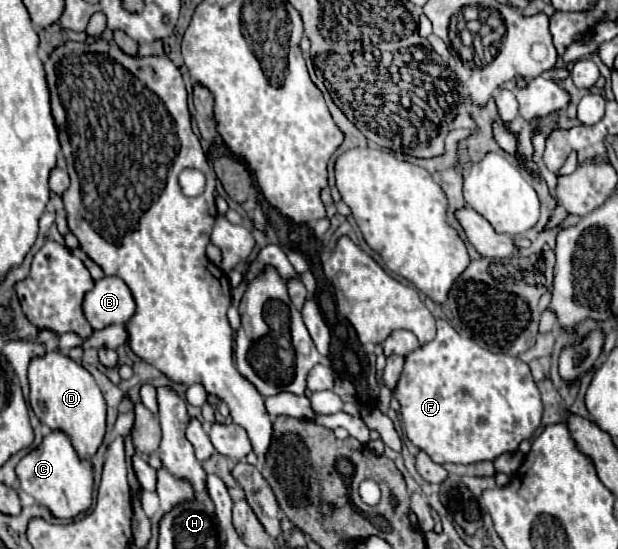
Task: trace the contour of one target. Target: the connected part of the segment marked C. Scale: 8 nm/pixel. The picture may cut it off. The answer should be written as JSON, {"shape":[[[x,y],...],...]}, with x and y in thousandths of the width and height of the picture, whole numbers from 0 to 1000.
{"shape":[[[81,785],[58,818],[52,818],[45,829],[32,836],[32,843],[26,847],[26,865],[32,872],[36,891],[45,902],[52,902],[61,916],[78,923],[87,942],[123,942],[126,934],[139,931],[149,916],[149,840],[126,832],[104,785]]]}

